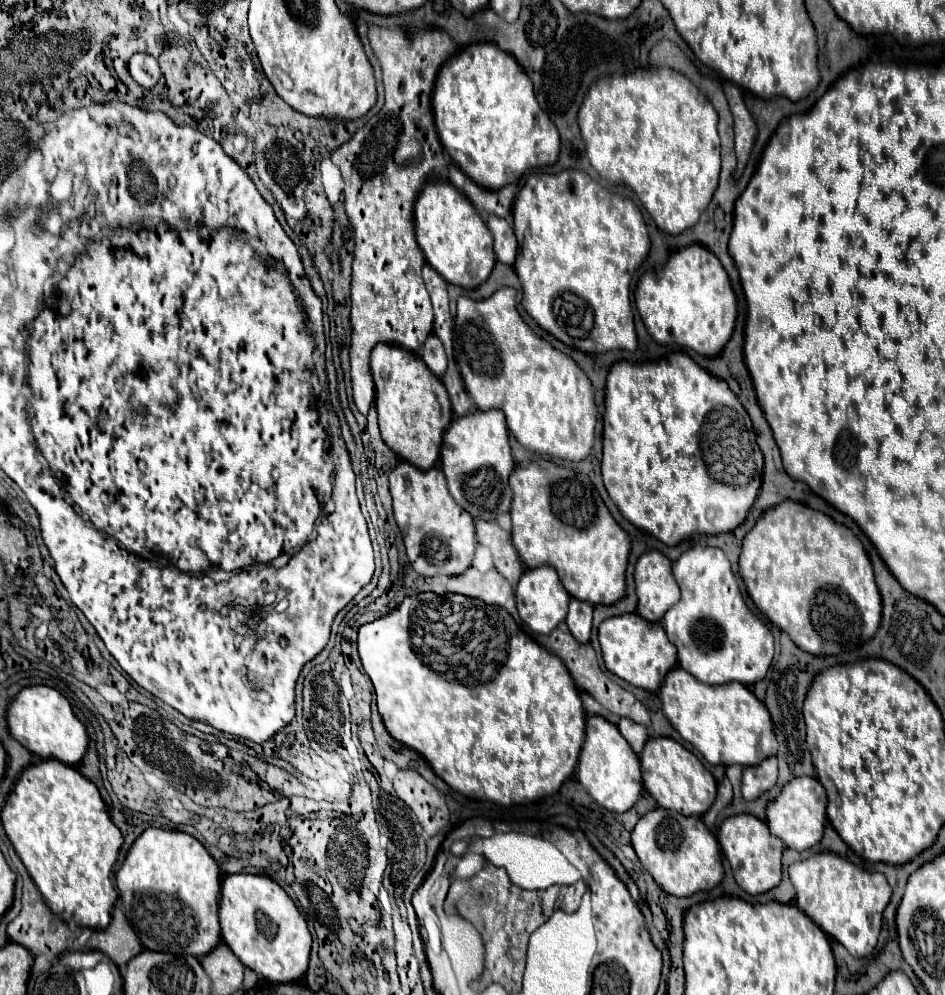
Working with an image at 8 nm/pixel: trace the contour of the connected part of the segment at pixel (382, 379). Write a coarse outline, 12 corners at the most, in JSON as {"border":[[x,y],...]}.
{"border":[[371,351],[383,441],[431,469],[453,417],[417,353]]}

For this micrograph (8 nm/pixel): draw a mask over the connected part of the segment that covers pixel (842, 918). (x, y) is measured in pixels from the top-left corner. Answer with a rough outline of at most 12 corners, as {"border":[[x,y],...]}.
{"border":[[833,851],[789,865],[797,907],[855,957],[891,887]]}

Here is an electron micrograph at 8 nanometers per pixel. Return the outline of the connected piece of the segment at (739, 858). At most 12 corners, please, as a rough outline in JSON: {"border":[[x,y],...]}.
{"border":[[747,813],[721,823],[717,841],[745,893],[781,881],[785,845]]}

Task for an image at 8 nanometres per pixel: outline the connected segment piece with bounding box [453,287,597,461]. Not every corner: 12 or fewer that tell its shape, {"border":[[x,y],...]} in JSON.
{"border":[[515,289],[457,299],[455,359],[529,451],[581,461],[597,409]]}

